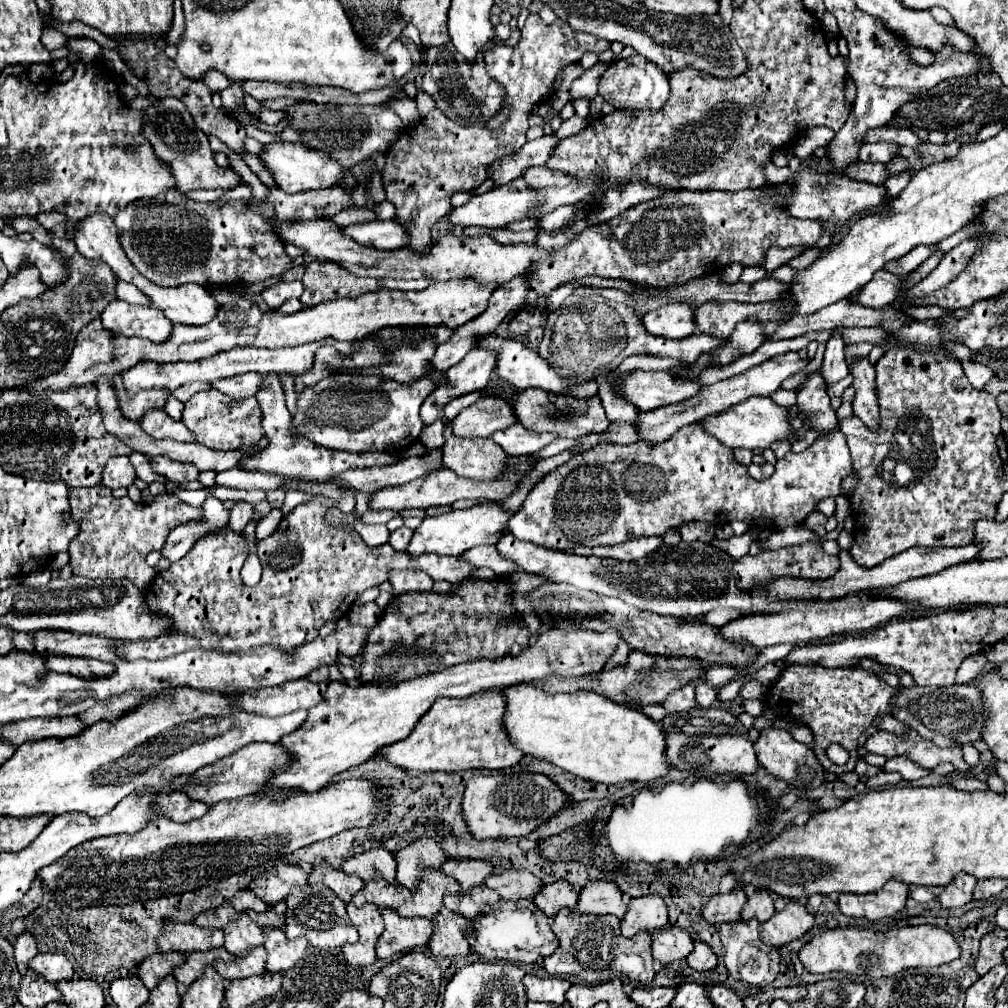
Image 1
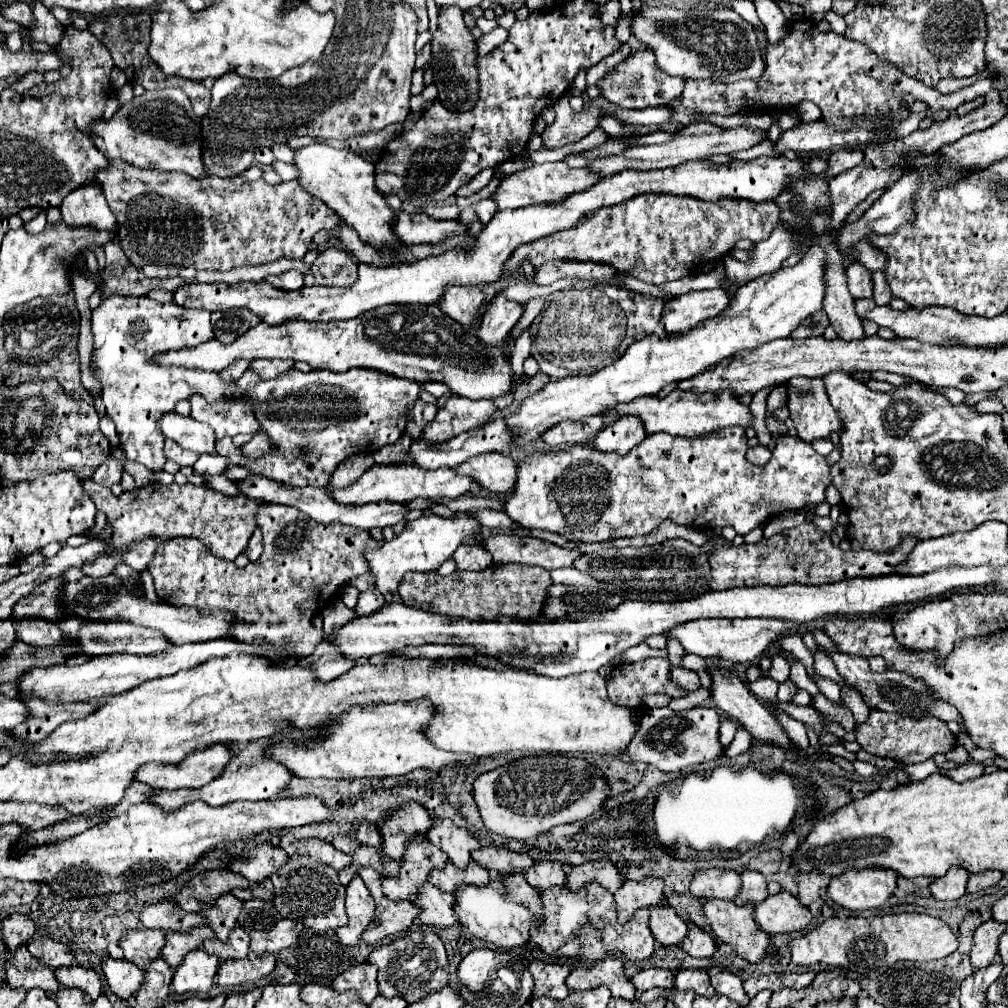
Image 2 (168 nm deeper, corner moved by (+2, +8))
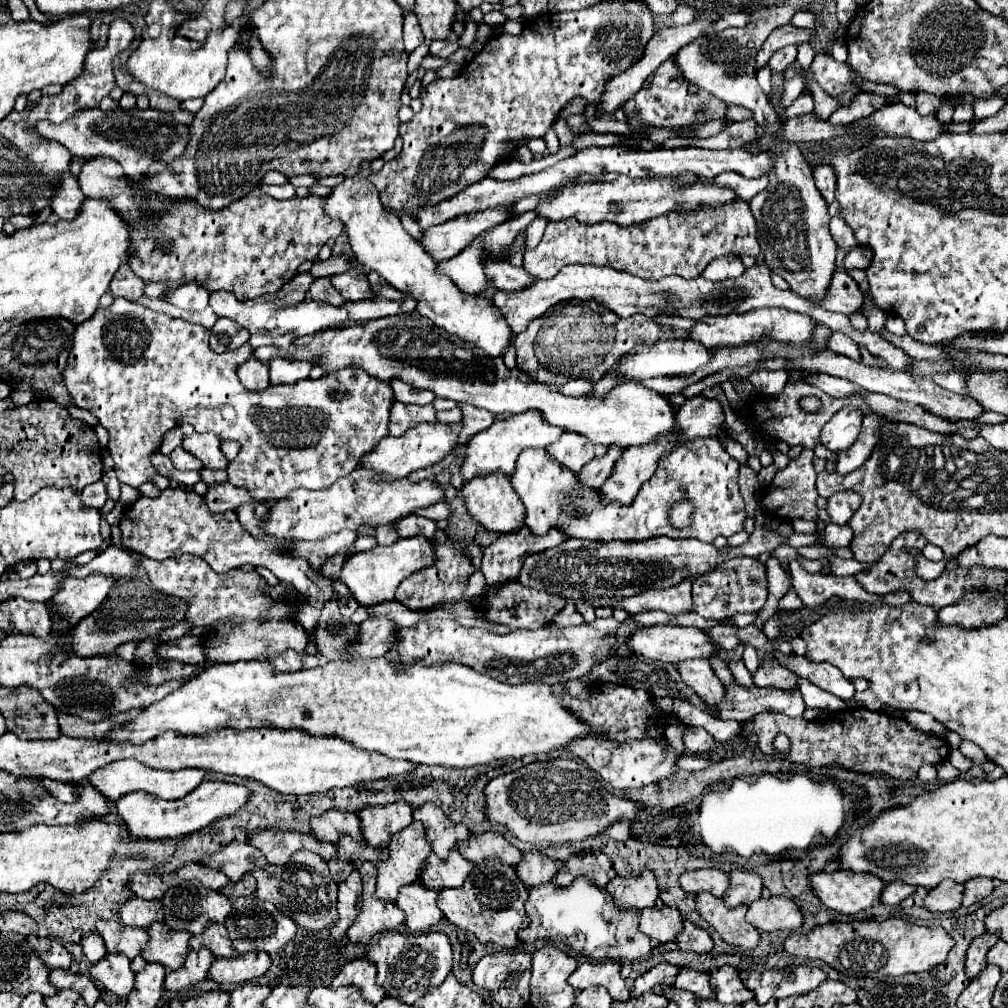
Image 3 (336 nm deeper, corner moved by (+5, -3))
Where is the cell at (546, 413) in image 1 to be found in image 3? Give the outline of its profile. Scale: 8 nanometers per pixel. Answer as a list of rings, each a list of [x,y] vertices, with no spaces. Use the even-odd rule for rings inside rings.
[[[566,431],[556,443],[546,447],[546,453],[552,455],[558,463],[562,463],[568,469],[578,473],[590,459],[594,459],[598,455],[604,455],[606,447],[592,443],[584,435]]]

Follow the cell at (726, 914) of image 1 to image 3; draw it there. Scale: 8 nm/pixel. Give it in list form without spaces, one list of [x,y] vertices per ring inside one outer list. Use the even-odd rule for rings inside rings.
[[[720,869],[686,871],[680,877],[680,885],[686,893],[692,893],[692,895],[706,891],[706,893],[712,893],[716,897],[724,897],[724,893],[728,889],[728,875]]]

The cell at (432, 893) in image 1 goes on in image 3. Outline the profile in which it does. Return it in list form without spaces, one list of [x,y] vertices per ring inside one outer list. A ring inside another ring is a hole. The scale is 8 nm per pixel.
[[[414,821],[390,839],[388,859],[378,863],[376,895],[384,901],[396,901],[398,891],[420,879],[420,865],[430,857],[432,847],[424,837],[422,823]]]

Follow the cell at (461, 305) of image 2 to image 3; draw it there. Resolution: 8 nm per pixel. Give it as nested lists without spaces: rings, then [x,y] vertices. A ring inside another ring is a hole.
[[[570,381],[568,385],[560,385],[558,391],[562,395],[572,395],[572,397],[580,397],[580,395],[588,395],[594,387],[594,381]]]

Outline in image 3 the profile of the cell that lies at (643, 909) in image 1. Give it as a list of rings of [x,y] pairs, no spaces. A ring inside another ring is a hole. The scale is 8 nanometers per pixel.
[[[642,871],[638,877],[614,877],[606,885],[606,891],[612,895],[614,905],[620,911],[642,911],[654,907],[658,899],[658,883],[650,871]]]

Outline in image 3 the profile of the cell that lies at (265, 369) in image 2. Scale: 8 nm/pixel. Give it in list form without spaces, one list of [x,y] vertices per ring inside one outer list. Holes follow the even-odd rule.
[[[276,359],[270,363],[270,383],[296,383],[306,379],[310,373],[310,363],[306,361],[284,361]]]

